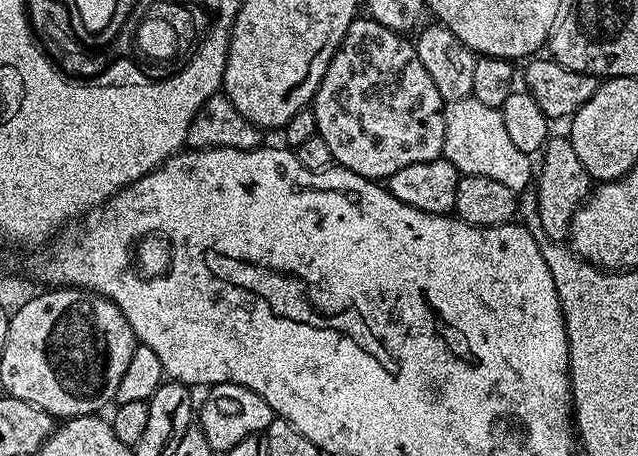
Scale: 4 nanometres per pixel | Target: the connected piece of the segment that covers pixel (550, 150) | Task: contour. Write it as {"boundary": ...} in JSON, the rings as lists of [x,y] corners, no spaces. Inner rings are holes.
{"boundary":[[[551,136],[543,145],[540,154],[542,166],[536,169],[536,187],[538,183],[538,229],[548,239],[565,242],[570,235],[570,224],[574,212],[582,208],[592,192],[592,179],[584,171],[584,163],[576,156],[576,147],[572,147],[569,136]]]}

